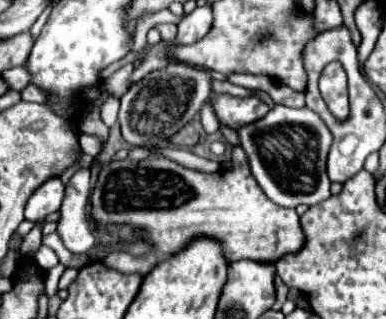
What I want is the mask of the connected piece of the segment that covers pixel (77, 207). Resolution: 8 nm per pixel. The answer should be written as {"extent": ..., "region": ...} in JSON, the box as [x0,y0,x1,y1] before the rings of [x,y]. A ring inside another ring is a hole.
{"extent":[58,168,96,252],"region":[[[78,168],[64,190],[64,202],[60,208],[60,220],[58,220],[58,232],[64,240],[64,246],[70,252],[88,252],[96,238],[90,234],[84,206],[90,192],[90,168]]]}

